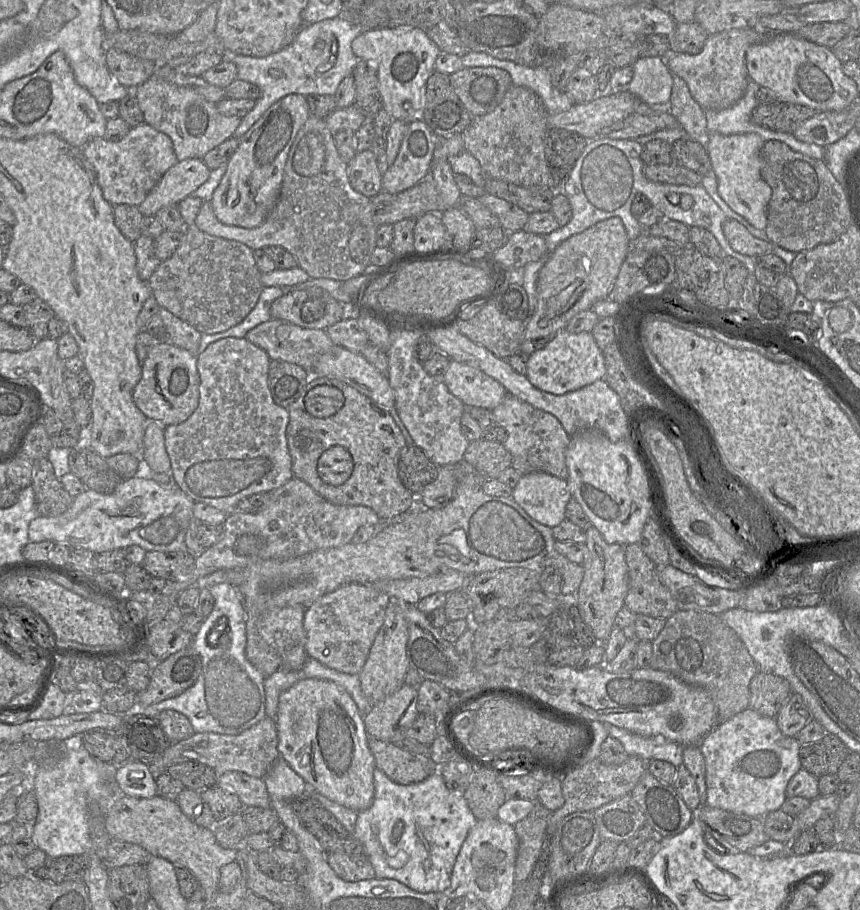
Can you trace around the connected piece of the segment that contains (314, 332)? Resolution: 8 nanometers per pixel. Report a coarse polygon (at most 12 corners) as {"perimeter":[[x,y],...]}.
{"perimeter":[[273,318],[245,338],[312,371],[334,346],[323,329]]}

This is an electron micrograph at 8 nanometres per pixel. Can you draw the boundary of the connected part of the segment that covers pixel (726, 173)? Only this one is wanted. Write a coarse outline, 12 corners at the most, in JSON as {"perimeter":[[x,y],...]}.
{"perimeter":[[710,133],[717,192],[764,230],[771,188],[760,175],[763,139]]}

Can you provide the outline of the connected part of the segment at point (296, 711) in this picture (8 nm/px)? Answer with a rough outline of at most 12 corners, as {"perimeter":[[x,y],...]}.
{"perimeter":[[314,678],[280,694],[279,757],[319,794],[372,805],[364,716]]}

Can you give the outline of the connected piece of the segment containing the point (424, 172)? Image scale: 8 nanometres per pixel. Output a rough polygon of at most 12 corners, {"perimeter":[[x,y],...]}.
{"perimeter":[[409,121],[382,191],[399,193],[427,177],[437,139]]}

